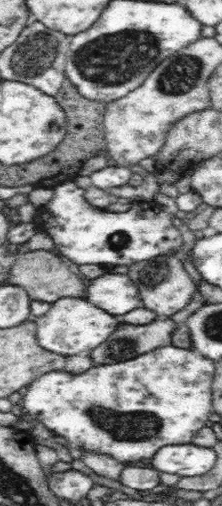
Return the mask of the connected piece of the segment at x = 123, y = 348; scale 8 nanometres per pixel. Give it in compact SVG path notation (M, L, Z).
M154 321L144 327L120 325L108 343L102 343L96 351L90 353L91 361L94 365L120 363L135 359L156 347L171 345L170 335L176 327L174 321Z

